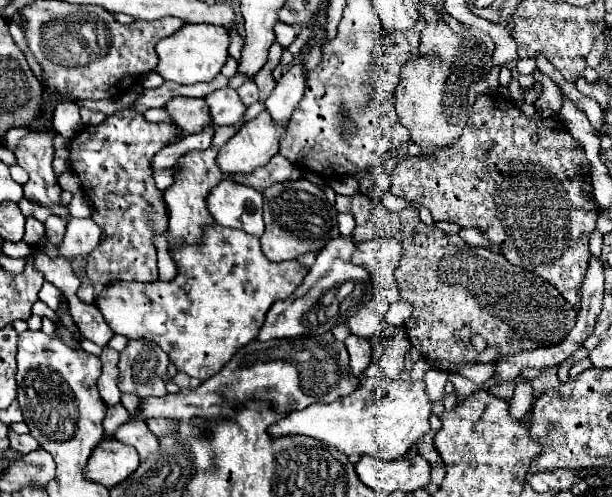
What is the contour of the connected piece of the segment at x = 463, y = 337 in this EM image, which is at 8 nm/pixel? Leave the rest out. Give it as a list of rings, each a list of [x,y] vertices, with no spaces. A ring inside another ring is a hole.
[[[371,206],[371,214],[379,214],[383,230],[391,230],[391,238],[403,244],[395,278],[401,298],[413,306],[405,330],[411,344],[433,368],[455,372],[461,366],[495,362],[499,354],[553,346],[575,326],[577,314],[573,306],[547,280],[509,264],[503,254],[469,246],[457,234],[445,234],[439,228],[423,224],[419,212],[409,206],[401,212]],[[475,336],[485,338],[483,350],[473,346]]]

